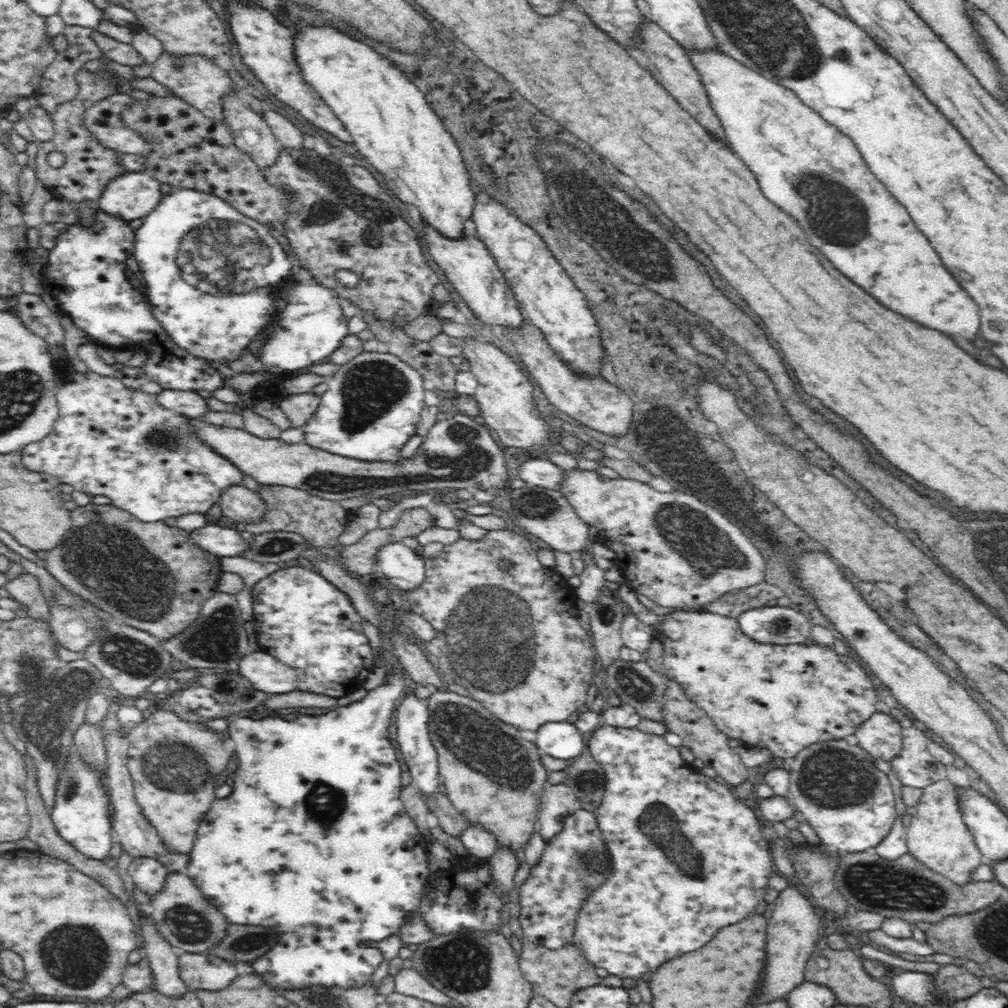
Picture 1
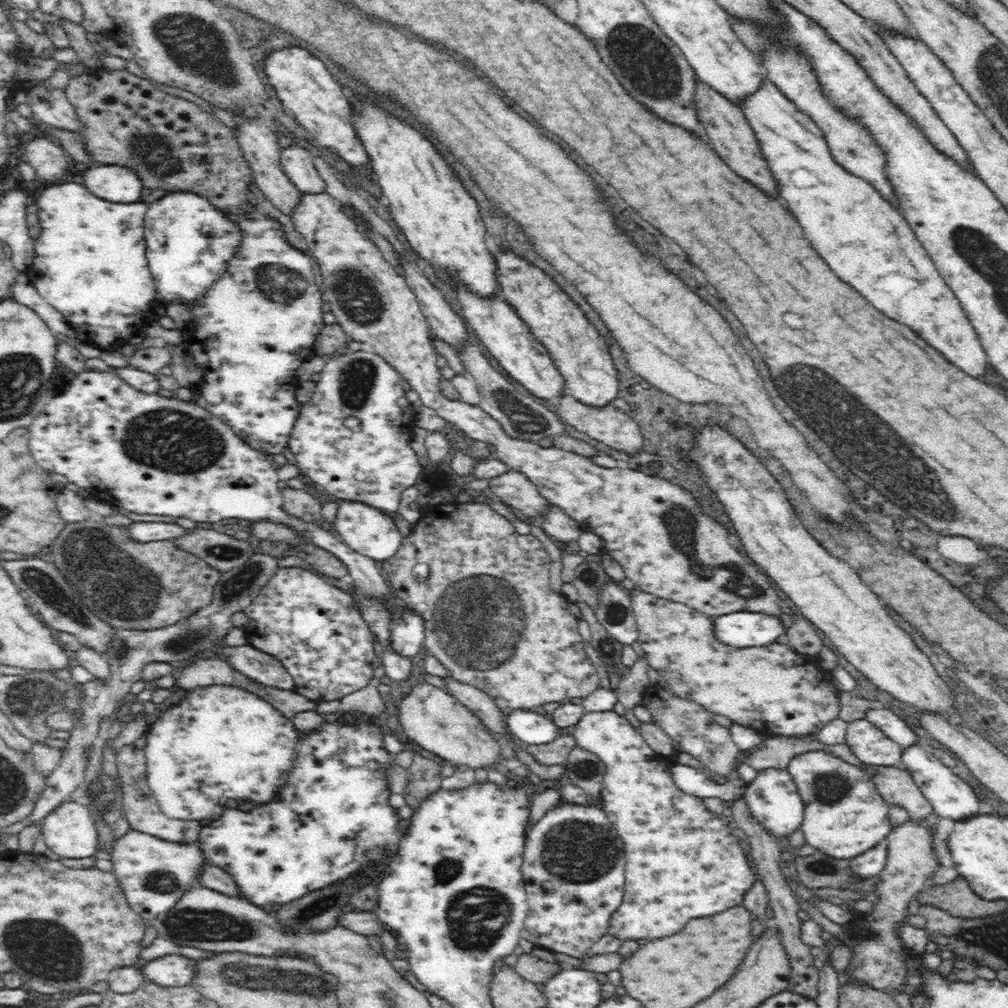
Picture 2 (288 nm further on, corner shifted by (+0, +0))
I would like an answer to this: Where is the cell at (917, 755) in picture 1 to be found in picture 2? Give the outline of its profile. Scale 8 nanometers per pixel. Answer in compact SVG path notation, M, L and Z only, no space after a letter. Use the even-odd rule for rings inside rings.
M870 708L866 710L866 720L872 722L876 728L880 728L888 738L892 738L894 742L898 742L904 750L910 744L918 744L918 736L914 732L912 726L908 726L906 722L902 722L894 710L890 708Z

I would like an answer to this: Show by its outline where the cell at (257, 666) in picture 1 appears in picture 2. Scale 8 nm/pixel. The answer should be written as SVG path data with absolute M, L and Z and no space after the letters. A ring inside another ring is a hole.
M250 644L244 646L222 646L222 654L230 660L232 668L240 674L248 676L250 680L256 680L264 686L274 686L282 690L296 690L294 680L288 674L288 670L270 654L264 650L258 650Z

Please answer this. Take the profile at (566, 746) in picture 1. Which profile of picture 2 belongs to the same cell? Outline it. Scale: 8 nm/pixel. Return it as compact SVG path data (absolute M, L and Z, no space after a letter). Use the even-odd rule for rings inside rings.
M512 710L506 722L512 736L526 746L548 744L558 738L558 726L548 718L546 710Z

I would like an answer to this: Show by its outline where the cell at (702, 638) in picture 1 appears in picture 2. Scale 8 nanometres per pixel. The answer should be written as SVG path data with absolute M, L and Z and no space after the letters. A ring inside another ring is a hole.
M630 590L628 594L638 624L638 644L646 652L650 668L662 676L664 686L674 696L692 700L710 714L724 714L732 724L754 728L764 736L806 736L810 732L820 732L828 720L840 718L840 710L844 710L842 692L832 686L832 672L824 670L816 656L798 654L776 642L772 646L734 648L716 640L716 634L712 636L712 620L692 606L660 600L640 590Z

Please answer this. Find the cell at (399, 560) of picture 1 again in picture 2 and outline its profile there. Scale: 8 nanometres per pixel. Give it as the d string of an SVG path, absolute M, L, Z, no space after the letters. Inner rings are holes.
M336 500L336 516L334 516L334 526L332 532L356 554L364 554L368 558L372 558L374 562L388 562L392 560L398 552L400 546L404 544L402 534L398 532L394 518L390 514L386 514L384 510L378 510L374 506L368 504L360 504L360 502L346 502L346 500Z

